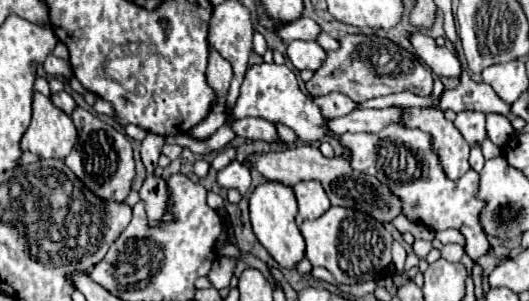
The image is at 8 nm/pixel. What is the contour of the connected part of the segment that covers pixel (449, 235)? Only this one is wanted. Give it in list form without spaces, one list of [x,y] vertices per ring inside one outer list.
[[[443,230],[443,232],[435,232],[435,238],[441,240],[441,244],[447,244],[447,242],[457,242],[457,244],[465,244],[463,236],[457,232],[457,230]]]

